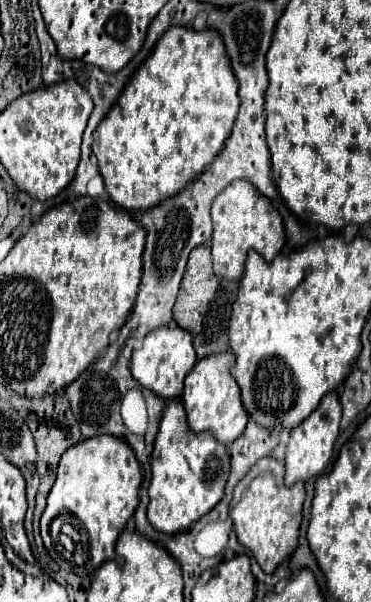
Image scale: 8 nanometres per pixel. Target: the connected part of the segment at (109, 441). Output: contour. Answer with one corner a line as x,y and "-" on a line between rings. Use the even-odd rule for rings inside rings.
111,434
83,440
61,456
57,478
41,516
41,538
61,570
87,578
105,560
113,558
115,542
139,504
141,480
141,466
131,446

